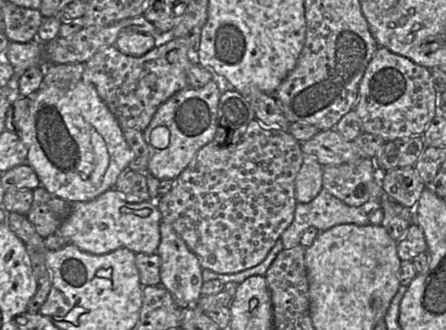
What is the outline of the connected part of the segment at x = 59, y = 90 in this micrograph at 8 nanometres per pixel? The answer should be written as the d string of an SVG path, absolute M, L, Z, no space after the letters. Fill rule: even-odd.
M54 82L43 85L33 96L29 111L19 129L26 163L33 168L41 185L55 196L71 202L91 201L115 187L119 175L128 169L134 152L126 142L123 130L91 83Z

